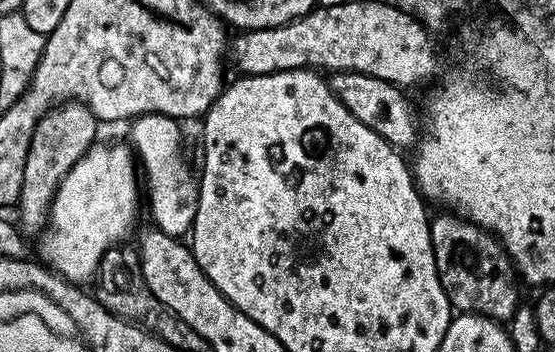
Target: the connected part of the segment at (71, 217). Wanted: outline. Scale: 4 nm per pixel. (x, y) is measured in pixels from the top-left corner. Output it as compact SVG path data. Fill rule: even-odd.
M95 142L93 147L72 165L72 169L60 181L50 206L50 217L41 228L38 239L38 255L45 266L55 275L66 280L71 285L86 285L98 273L102 255L110 247L117 247L123 241L135 234L134 222L138 219L138 199L140 203L140 171L136 166L136 156L125 142L102 143Z

